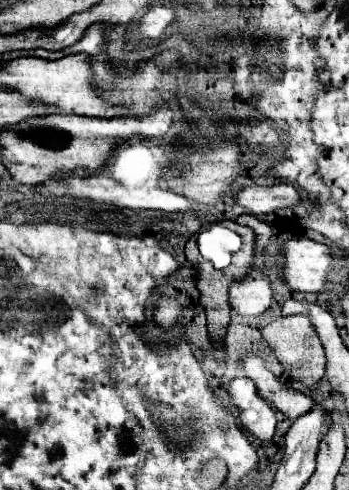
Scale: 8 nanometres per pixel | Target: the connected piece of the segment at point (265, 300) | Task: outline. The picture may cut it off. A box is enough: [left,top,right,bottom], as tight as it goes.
[229,273,273,315]

